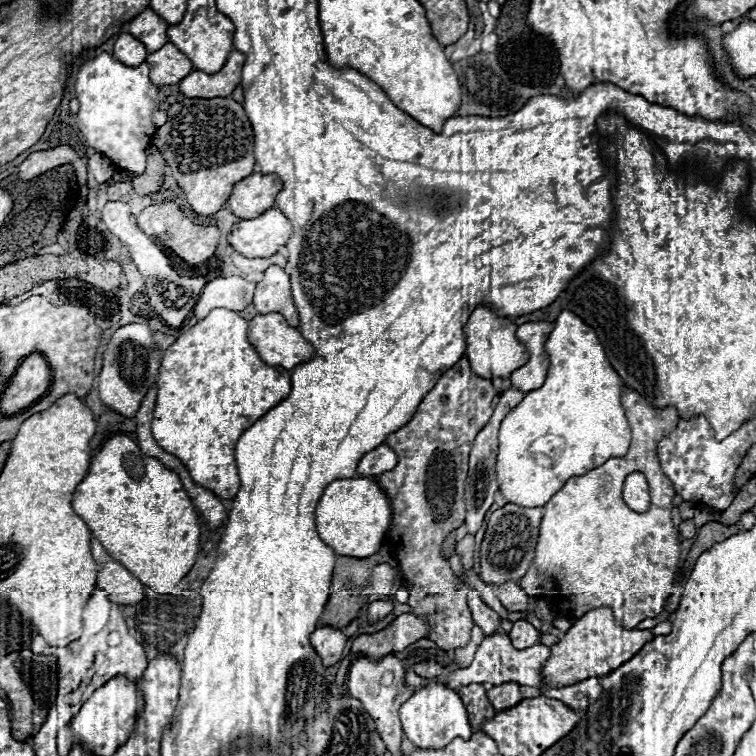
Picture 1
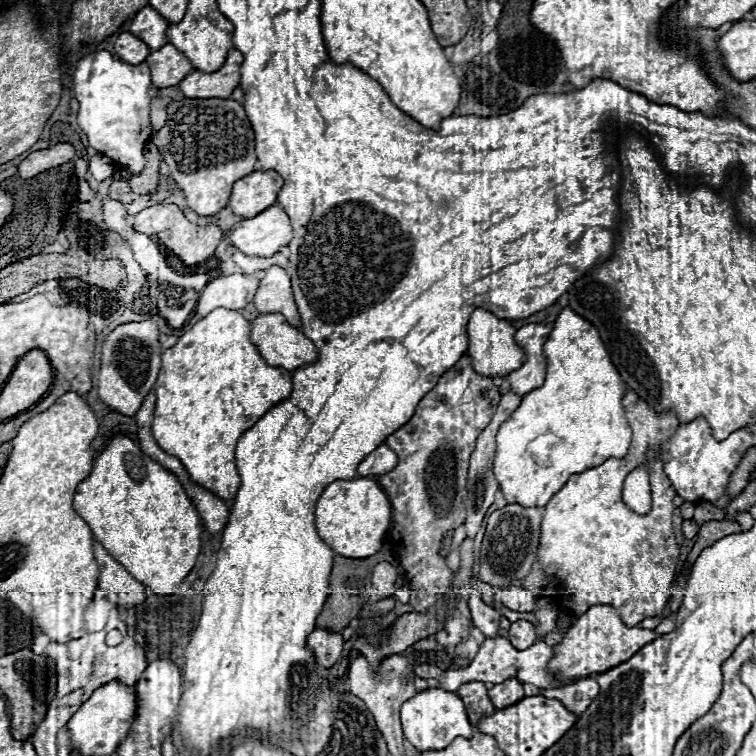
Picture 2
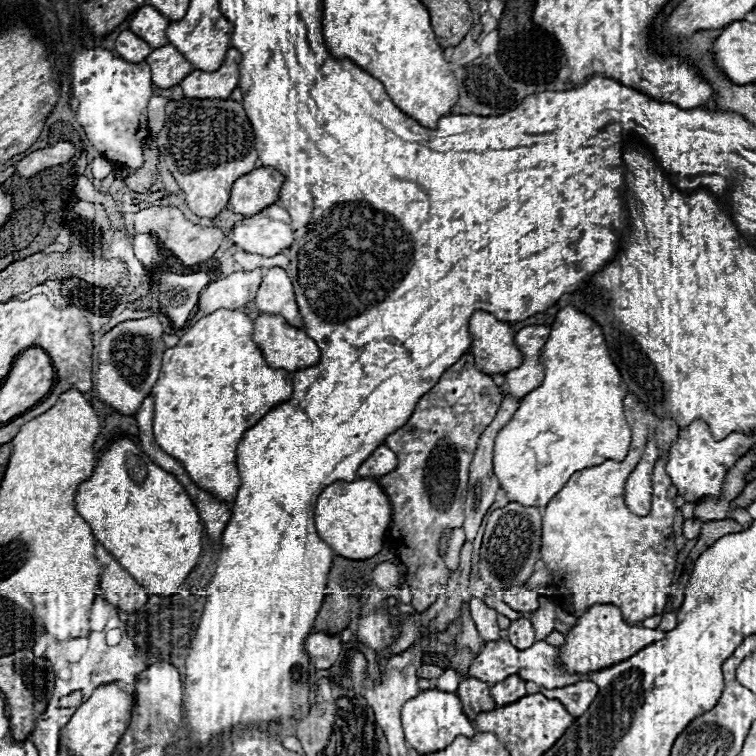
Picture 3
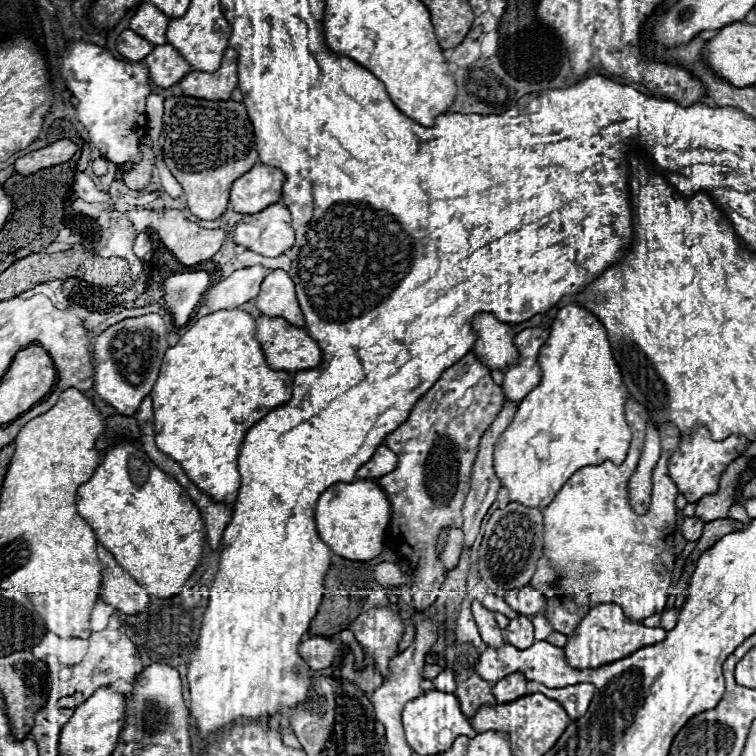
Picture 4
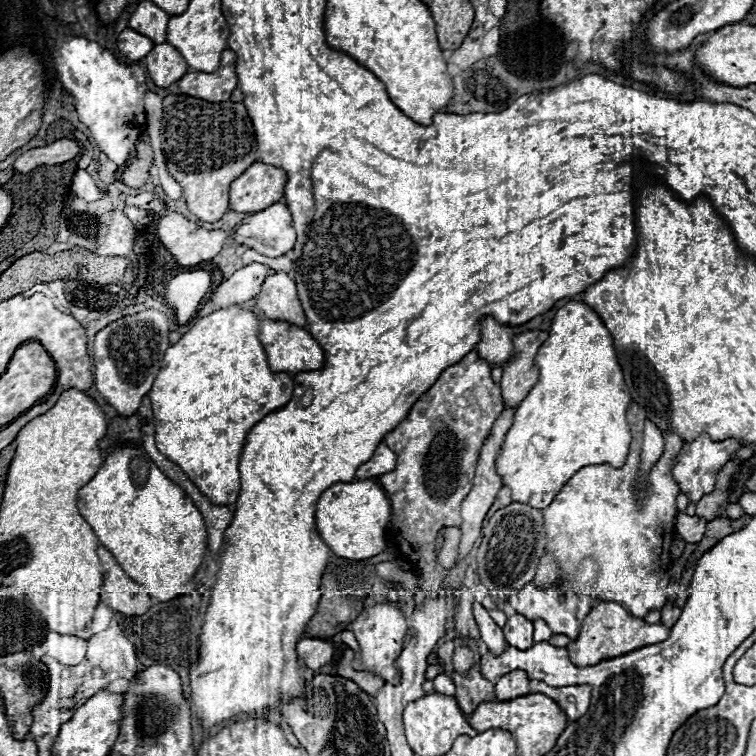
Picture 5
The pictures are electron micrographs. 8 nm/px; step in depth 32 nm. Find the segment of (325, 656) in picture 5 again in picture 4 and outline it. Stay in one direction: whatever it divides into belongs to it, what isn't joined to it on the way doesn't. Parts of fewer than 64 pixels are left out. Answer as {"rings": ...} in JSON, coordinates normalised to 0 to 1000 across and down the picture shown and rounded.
{"rings":[[[418,839],[418,841],[407,841],[399,849],[397,862],[399,862],[399,868],[405,868],[405,876],[410,878],[410,884],[426,886],[426,884],[439,881],[439,876],[444,873],[444,868],[450,862],[450,849],[431,844],[426,839]]]}

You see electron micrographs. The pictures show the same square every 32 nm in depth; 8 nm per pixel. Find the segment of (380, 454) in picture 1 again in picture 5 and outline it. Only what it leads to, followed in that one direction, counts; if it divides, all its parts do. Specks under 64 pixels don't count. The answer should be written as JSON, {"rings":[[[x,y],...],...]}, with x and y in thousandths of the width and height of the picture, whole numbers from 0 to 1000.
{"rings":[[[503,587],[495,603],[471,622],[471,632],[479,635],[479,632],[505,630],[505,624],[519,624],[521,619],[524,619],[524,601],[511,587]]]}

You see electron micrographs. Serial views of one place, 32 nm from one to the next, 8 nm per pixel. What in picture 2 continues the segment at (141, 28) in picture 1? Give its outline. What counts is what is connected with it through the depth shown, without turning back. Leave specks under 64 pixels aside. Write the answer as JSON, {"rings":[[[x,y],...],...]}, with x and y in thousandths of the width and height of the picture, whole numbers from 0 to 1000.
{"rings":[[[198,8],[188,11],[172,29],[172,45],[177,45],[180,50],[185,50],[196,63],[198,69],[214,63],[217,58],[222,58],[222,50],[220,50],[220,37],[225,32]]]}

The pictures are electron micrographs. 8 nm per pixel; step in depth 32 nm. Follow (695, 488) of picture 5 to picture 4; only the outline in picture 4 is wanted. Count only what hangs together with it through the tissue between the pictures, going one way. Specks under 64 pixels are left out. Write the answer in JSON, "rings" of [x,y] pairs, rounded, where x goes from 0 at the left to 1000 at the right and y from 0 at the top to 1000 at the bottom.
{"rings":[[[918,563],[910,577],[899,577],[899,587],[892,595],[892,601],[886,603],[884,627],[889,630],[889,635],[897,643],[899,653],[910,664],[923,664],[929,656],[950,651],[955,624],[960,622],[963,614],[968,614],[974,606],[979,606],[981,598],[992,587],[995,585],[989,579],[976,577],[976,574],[968,574],[968,577],[958,579],[958,585],[947,585],[947,582],[942,582],[939,571],[931,563]]]}

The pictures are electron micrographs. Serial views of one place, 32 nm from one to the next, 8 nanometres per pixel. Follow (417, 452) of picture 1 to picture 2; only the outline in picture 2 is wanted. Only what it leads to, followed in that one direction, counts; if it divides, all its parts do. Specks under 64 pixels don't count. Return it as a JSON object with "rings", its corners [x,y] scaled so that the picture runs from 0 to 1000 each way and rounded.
{"rings":[[[611,471],[556,529],[548,550],[511,579],[511,590],[526,603],[526,616],[519,624],[500,630],[500,640],[519,664],[519,696],[513,712],[524,722],[529,749],[534,749],[548,810],[561,812],[582,794],[595,804],[595,815],[574,839],[574,847],[587,857],[601,857],[614,849],[622,833],[622,807],[614,788],[601,788],[601,799],[595,799],[598,791],[593,783],[601,757],[582,735],[582,717],[593,701],[614,693],[619,608],[632,571],[638,571],[648,558],[648,550],[653,550],[659,524],[661,519],[651,508],[651,500],[630,495],[622,471]]]}

